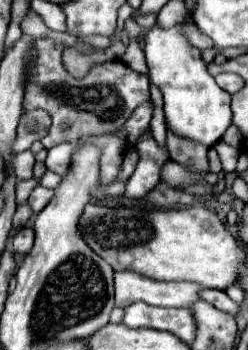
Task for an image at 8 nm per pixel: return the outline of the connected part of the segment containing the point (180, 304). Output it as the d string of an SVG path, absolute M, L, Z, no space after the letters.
M134 270L114 272L116 306L126 308L134 302L146 302L150 306L188 308L198 300L200 286L192 282L160 282L138 274Z

